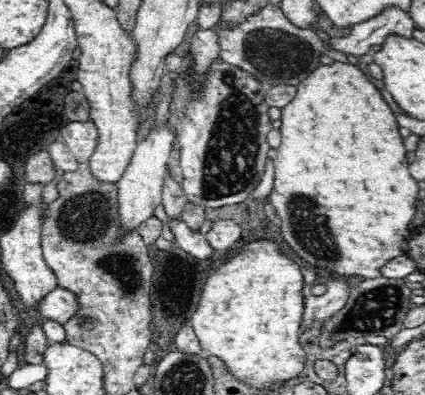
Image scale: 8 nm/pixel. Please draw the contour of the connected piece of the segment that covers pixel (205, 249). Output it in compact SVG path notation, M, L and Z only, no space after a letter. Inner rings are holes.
M169 219L168 225L181 250L201 260L215 258L216 251L211 248L205 235L199 231L191 231L183 219Z

